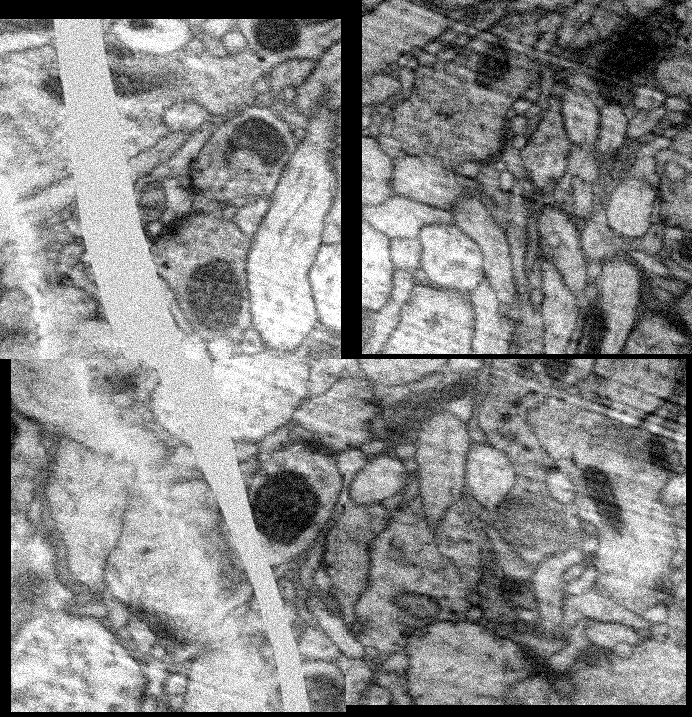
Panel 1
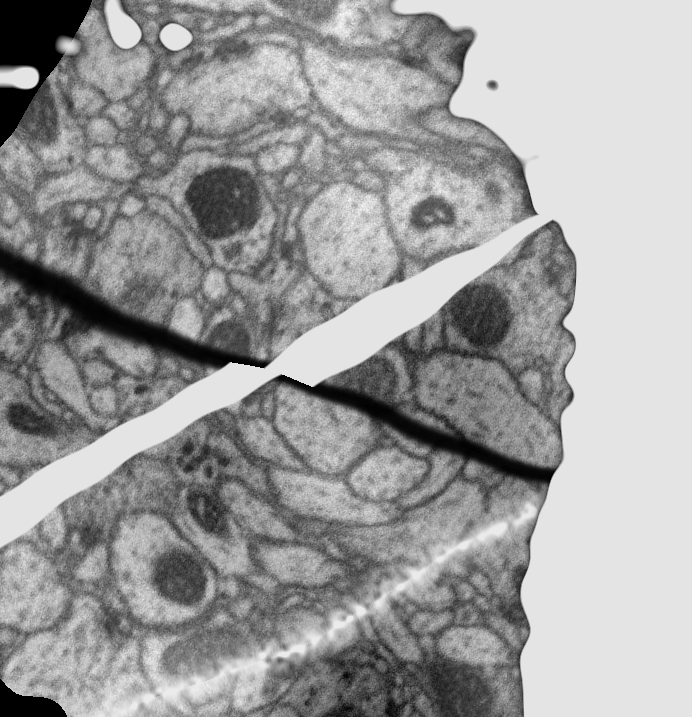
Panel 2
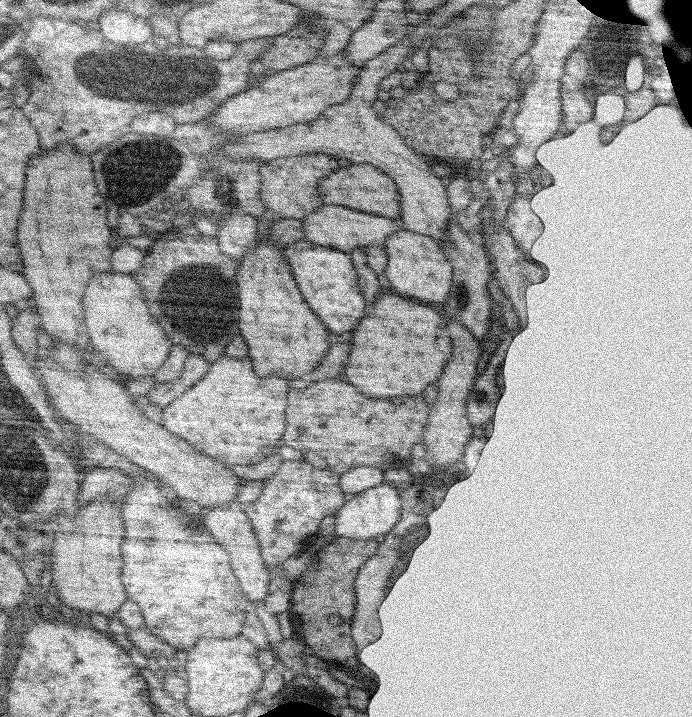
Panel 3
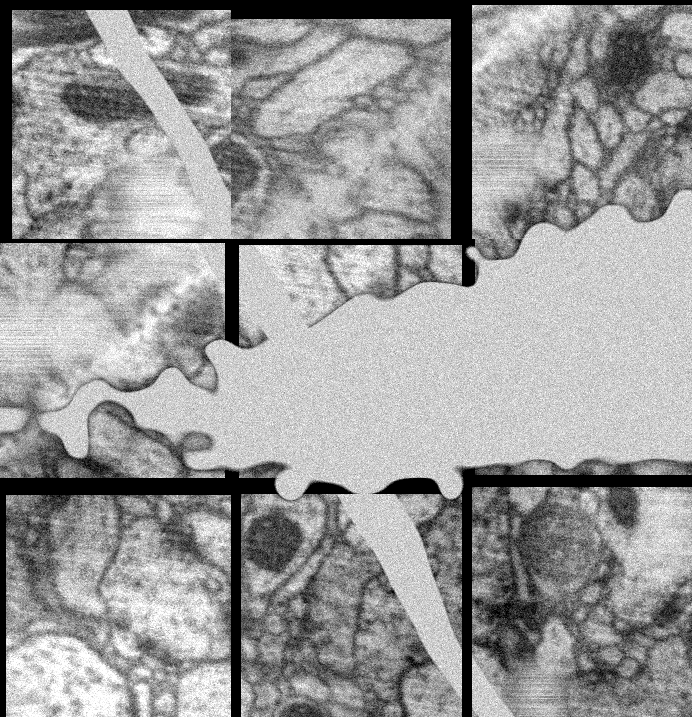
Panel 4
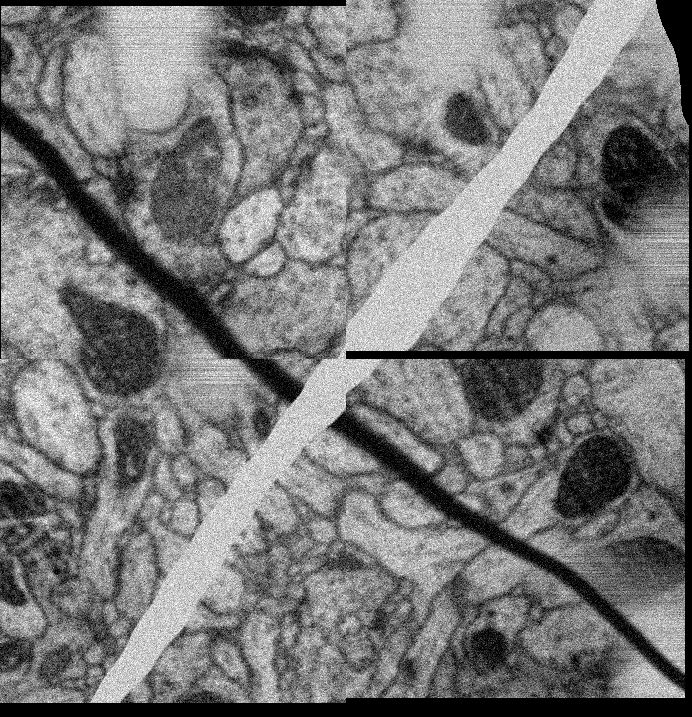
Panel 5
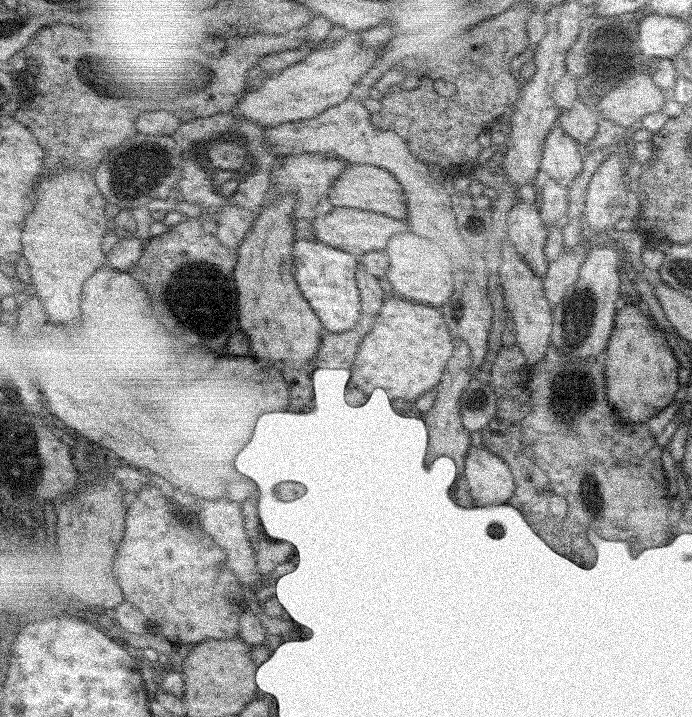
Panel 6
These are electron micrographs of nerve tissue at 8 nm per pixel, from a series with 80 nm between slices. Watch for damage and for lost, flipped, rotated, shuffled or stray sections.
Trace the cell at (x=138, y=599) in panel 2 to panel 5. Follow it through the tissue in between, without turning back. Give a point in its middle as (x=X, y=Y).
(x=50, y=411)

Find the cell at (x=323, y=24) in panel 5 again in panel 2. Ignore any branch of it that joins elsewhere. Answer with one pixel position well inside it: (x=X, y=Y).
(x=108, y=54)

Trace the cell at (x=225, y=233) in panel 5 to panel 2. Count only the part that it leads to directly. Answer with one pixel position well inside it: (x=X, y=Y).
(x=185, y=325)

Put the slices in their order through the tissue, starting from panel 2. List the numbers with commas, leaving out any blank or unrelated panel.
2, 1, 4, 6, 3, 5

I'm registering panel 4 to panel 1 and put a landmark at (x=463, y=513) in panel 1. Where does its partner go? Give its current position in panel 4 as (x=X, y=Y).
(x=495, y=529)

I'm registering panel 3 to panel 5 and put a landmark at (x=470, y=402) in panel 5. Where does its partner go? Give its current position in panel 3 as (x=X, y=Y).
(x=238, y=302)

